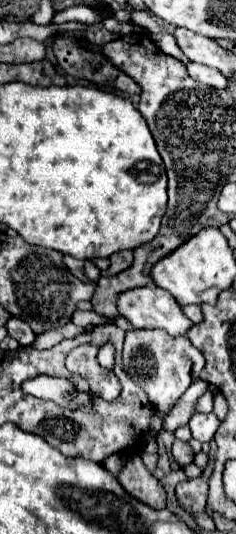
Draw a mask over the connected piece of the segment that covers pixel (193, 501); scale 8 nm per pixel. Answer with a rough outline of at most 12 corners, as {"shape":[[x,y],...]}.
{"shape":[[212,462],[202,478],[184,480],[176,486],[180,506],[188,514],[206,508],[208,476]]}

